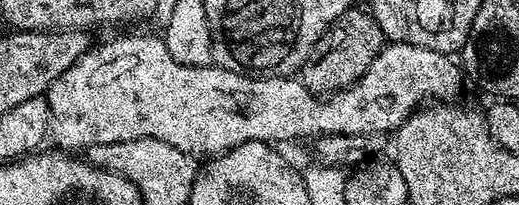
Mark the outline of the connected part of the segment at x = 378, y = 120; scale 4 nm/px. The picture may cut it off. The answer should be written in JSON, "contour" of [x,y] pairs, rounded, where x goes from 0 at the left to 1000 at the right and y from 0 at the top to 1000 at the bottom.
{"contour":[[[247,171],[241,190],[216,190],[193,234],[171,239],[89,449],[100,532],[98,654],[123,727],[168,727],[179,698],[233,698],[260,678],[303,678],[351,727],[372,766],[430,756],[482,688],[541,707],[553,678],[578,678],[584,659],[701,659],[709,639],[761,644],[811,512],[827,493],[871,493],[886,444],[894,385],[886,371],[881,293],[829,239],[788,210],[750,205],[732,244],[713,337],[678,424],[618,478],[590,439],[570,376],[503,385],[489,366],[461,366],[434,327],[368,327],[328,278],[314,185],[293,171]]]}

